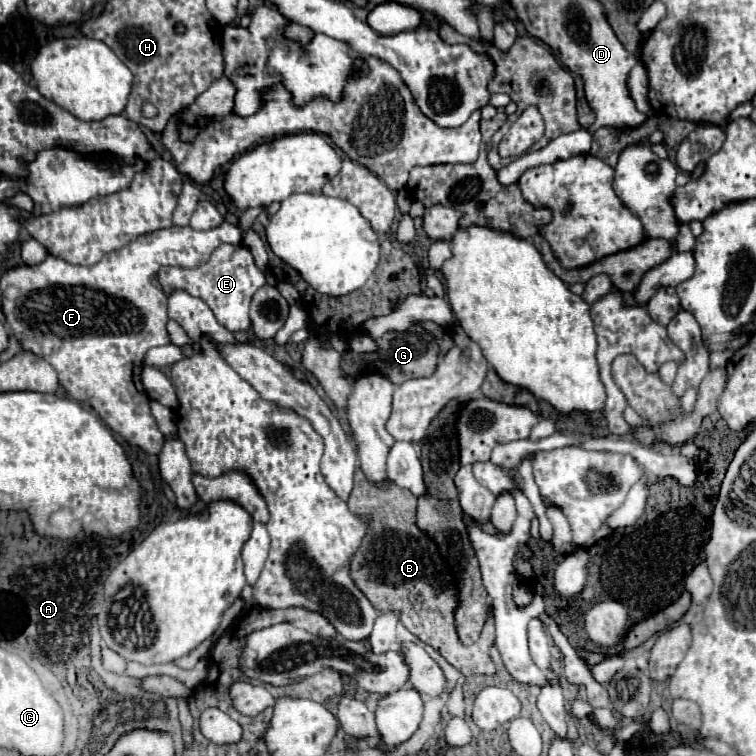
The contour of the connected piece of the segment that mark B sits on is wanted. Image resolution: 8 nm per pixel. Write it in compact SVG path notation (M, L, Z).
M357 470L355 488L347 504L357 506L353 508L357 516L367 518L367 532L363 536L359 550L351 560L351 578L355 580L359 590L369 598L369 602L375 608L379 608L379 612L389 612L389 610L399 612L405 628L413 632L419 640L435 648L463 676L471 676L471 674L493 676L495 664L489 658L489 648L495 640L495 628L491 614L489 620L485 622L479 642L471 646L461 646L453 622L457 592L453 580L449 576L443 576L441 556L437 552L435 542L427 534L423 534L415 524L413 494L409 490L399 488L393 482L371 484L365 480L365 474Z

